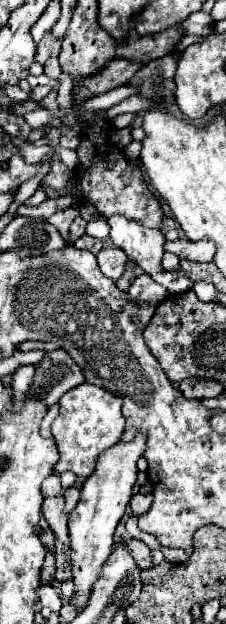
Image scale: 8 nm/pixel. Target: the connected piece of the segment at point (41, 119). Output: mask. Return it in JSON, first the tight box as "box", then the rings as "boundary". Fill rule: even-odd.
{"box":[24,108,52,128],"boundary":[[[40,108],[40,110],[32,112],[32,114],[26,114],[24,118],[26,118],[26,122],[28,122],[32,128],[40,128],[40,126],[46,126],[46,124],[52,120],[52,114],[46,112],[44,108]]]}

